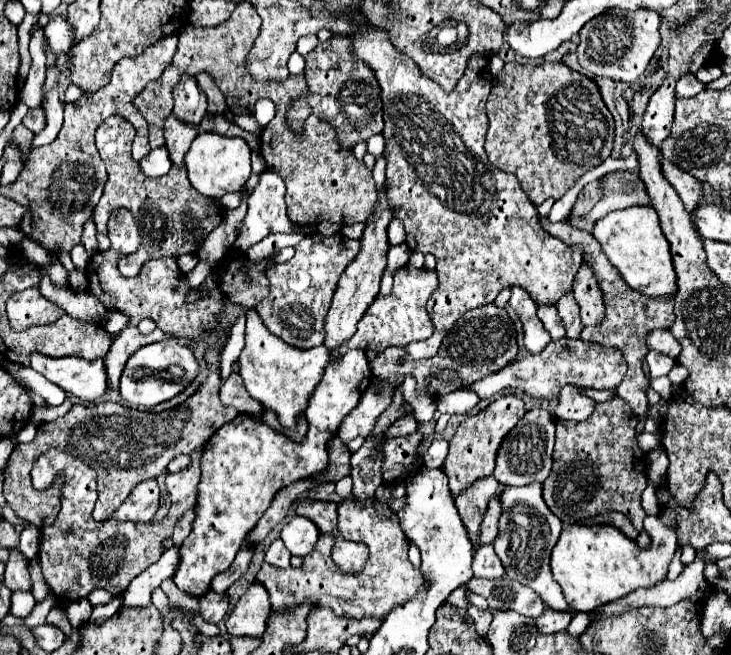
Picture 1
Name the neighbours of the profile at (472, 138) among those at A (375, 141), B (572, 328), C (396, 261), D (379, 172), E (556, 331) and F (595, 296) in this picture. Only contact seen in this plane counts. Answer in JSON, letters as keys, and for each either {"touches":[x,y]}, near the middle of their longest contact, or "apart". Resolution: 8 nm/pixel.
{"A":{"touches":[384,141]},"B":{"touches":[561,296]},"C":{"touches":[408,246]},"D":{"touches":[386,165]},"E":{"touches":[546,304]},"F":{"touches":[575,275]}}

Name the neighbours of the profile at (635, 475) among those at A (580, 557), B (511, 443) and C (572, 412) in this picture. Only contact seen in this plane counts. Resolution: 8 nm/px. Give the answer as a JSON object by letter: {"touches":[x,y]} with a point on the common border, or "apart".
{"A":{"touches":[573,523]},"B":{"touches":[552,451]},"C":{"touches":[578,421]}}

